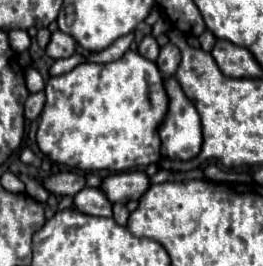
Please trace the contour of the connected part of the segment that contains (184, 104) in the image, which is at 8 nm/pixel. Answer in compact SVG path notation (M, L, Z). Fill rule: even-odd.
M174 77L166 79L164 85L170 97L170 107L166 121L158 131L162 139L162 155L170 159L190 161L202 149L200 115Z

